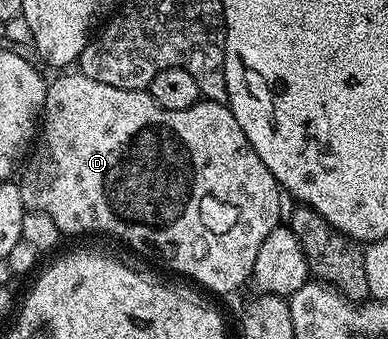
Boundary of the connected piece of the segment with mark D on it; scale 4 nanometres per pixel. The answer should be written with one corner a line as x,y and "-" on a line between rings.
62,72
59,74
62,75
55,82
51,81
46,87
46,103
42,109
40,133
37,135
36,145
33,147
32,153
25,163
25,166
27,165
26,171
24,171
24,166
24,169
21,171
21,174
23,173
22,178
20,174
20,177
17,179
20,196
24,196
24,204
27,210
44,212
44,216
52,216
52,220
56,223
56,228
60,228
63,235
66,236
70,236
70,234
107,234
108,237
115,238
116,241
123,242
126,246
131,246
138,254
147,254
150,258
159,258
168,269
175,270
176,273
183,274
184,277
191,278
194,282
199,282
204,289
211,290
214,294
230,294
233,290
240,289
245,282
249,283
254,272
256,255
260,253
260,244
264,244
264,239
267,238
268,232
272,232
280,225
281,218
278,217
282,214
282,198
284,199
284,194
277,180
272,176
272,172
268,172
268,164
264,164
264,160
260,160
260,156
256,156
256,148
252,148
252,144
248,144
248,136
244,136
244,128
240,128
240,124
236,124
236,116
232,116
229,105
225,102
200,100
196,104
192,104
192,108
183,108
181,112
172,112
168,108
160,108
160,104
156,104
156,100
152,100
152,96
146,90
112,88
112,84
100,84
100,80
92,80
92,76
84,76
80,72

